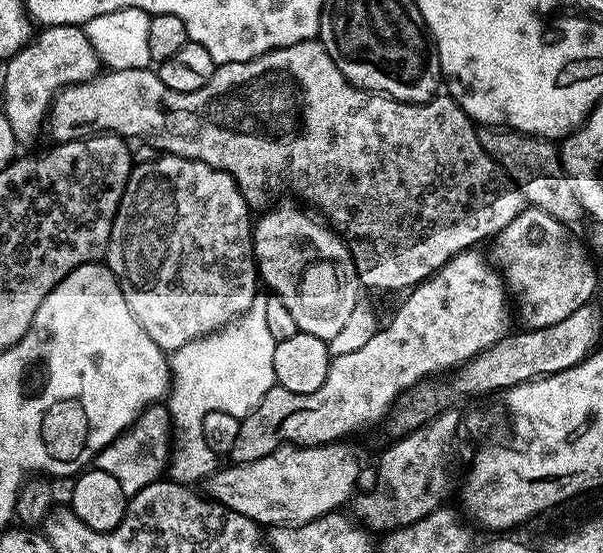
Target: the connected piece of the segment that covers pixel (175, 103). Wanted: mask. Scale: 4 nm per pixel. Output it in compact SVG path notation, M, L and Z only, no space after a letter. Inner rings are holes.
M320 39L304 40L298 44L276 48L247 62L231 62L214 67L207 86L199 86L199 90L190 92L180 92L171 90L171 86L163 86L163 82L157 77L156 71L152 67L105 70L94 76L92 80L68 84L62 88L53 97L47 117L47 132L50 132L54 136L52 139L57 142L83 140L87 136L98 134L112 134L128 138L130 141L142 140L143 143L158 148L156 151L161 154L198 160L207 166L223 170L237 183L243 198L253 210L268 209L274 201L284 197L281 196L284 192L290 192L293 196L302 196L306 200L304 203L306 205L314 204L318 208L316 211L324 217L329 227L344 240L347 250L355 262L357 278L361 281L362 289L378 288L381 292L397 292L400 288L405 288L404 290L416 288L427 277L439 271L452 256L476 249L480 240L492 241L513 218L527 207L517 185L509 181L508 174L490 158L487 150L483 150L483 146L479 146L477 129L478 125L469 119L469 115L448 94L438 94L422 104L408 104L406 100L392 100L390 96L366 92L363 88L355 87L342 74L339 66L335 66L331 54L327 54Z

